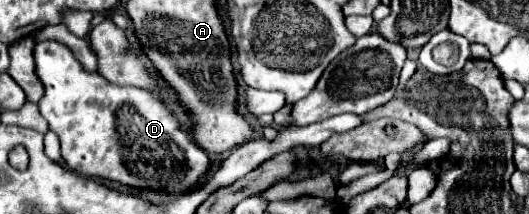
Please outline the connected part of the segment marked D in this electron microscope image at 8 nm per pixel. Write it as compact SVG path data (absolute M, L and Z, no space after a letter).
M57 40L35 44L37 74L45 86L39 110L61 140L65 164L89 178L115 180L139 188L189 190L209 170L209 156L149 90L113 86L101 74L87 72L73 52Z

